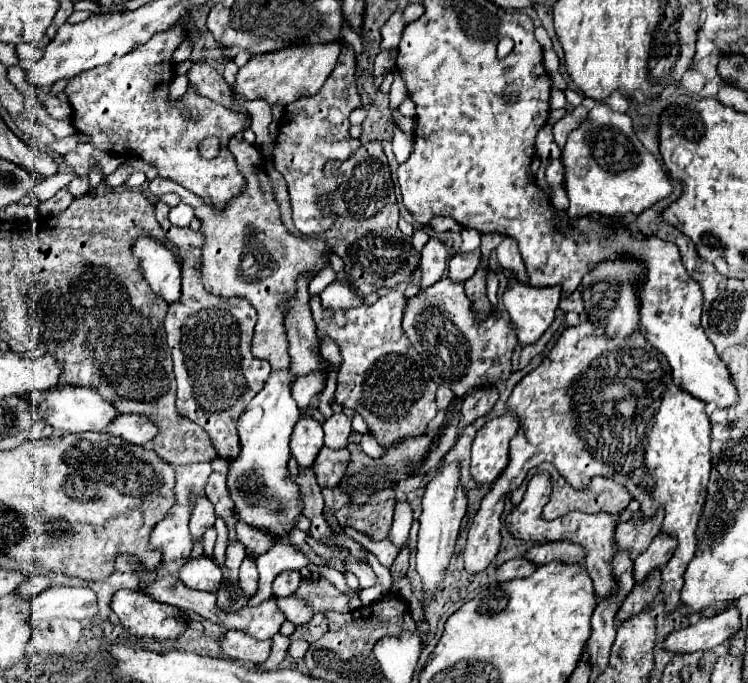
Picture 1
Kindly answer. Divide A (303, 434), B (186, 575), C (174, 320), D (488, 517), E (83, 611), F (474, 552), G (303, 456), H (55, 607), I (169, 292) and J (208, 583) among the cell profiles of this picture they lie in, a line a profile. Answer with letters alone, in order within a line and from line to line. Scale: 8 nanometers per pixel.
A G
B J
C
D F
E H
I

